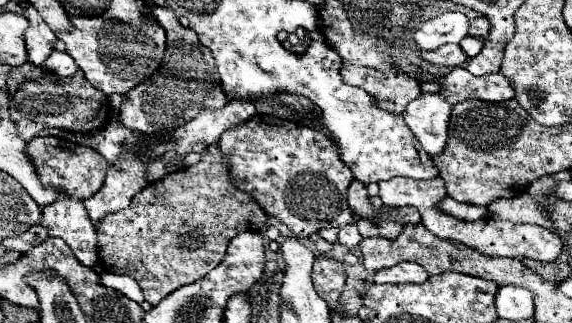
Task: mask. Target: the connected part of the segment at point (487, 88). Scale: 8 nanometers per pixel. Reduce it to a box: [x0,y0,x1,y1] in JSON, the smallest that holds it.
[435,68,515,106]

